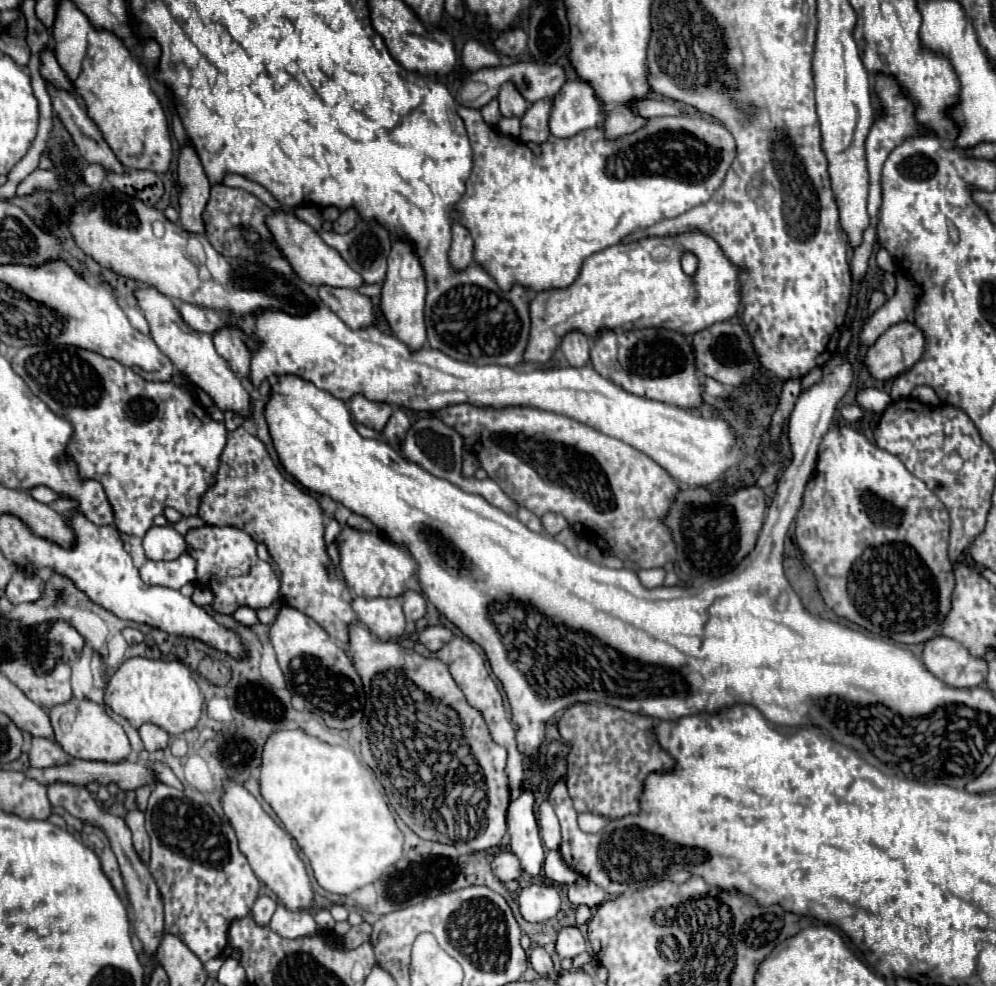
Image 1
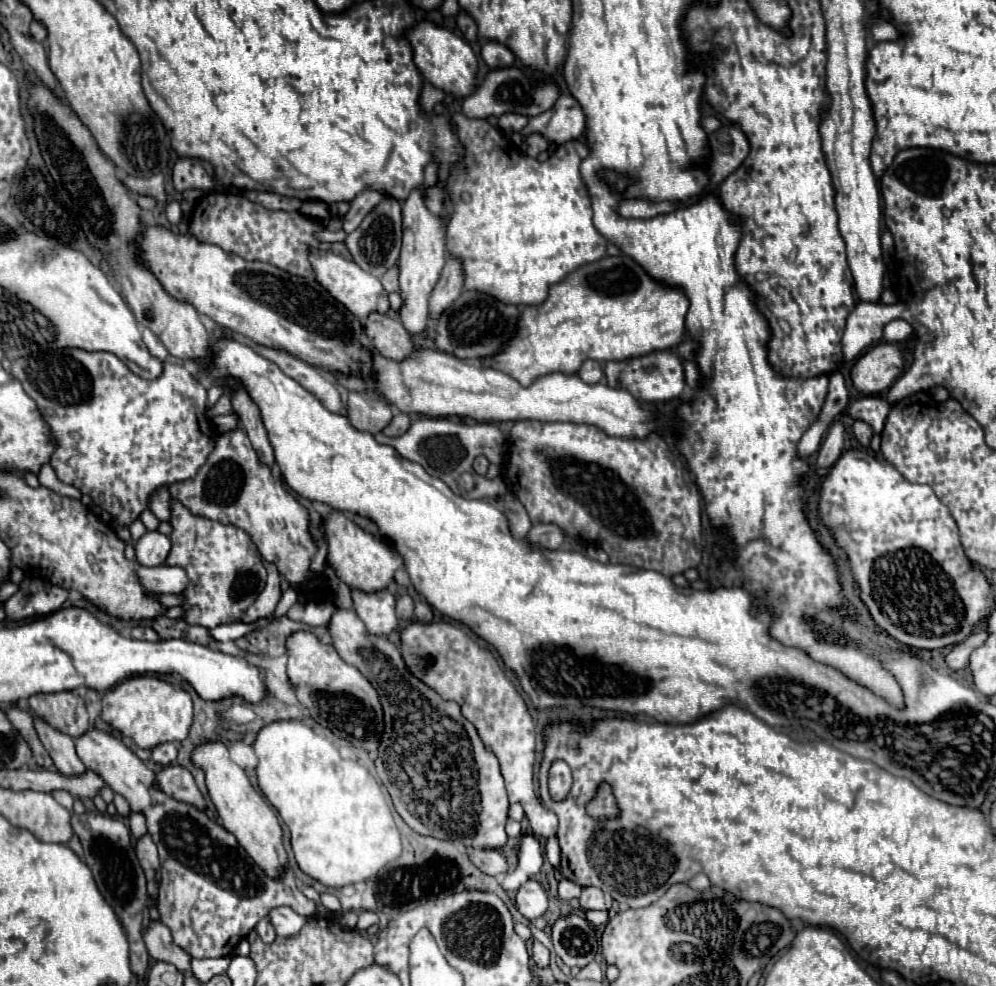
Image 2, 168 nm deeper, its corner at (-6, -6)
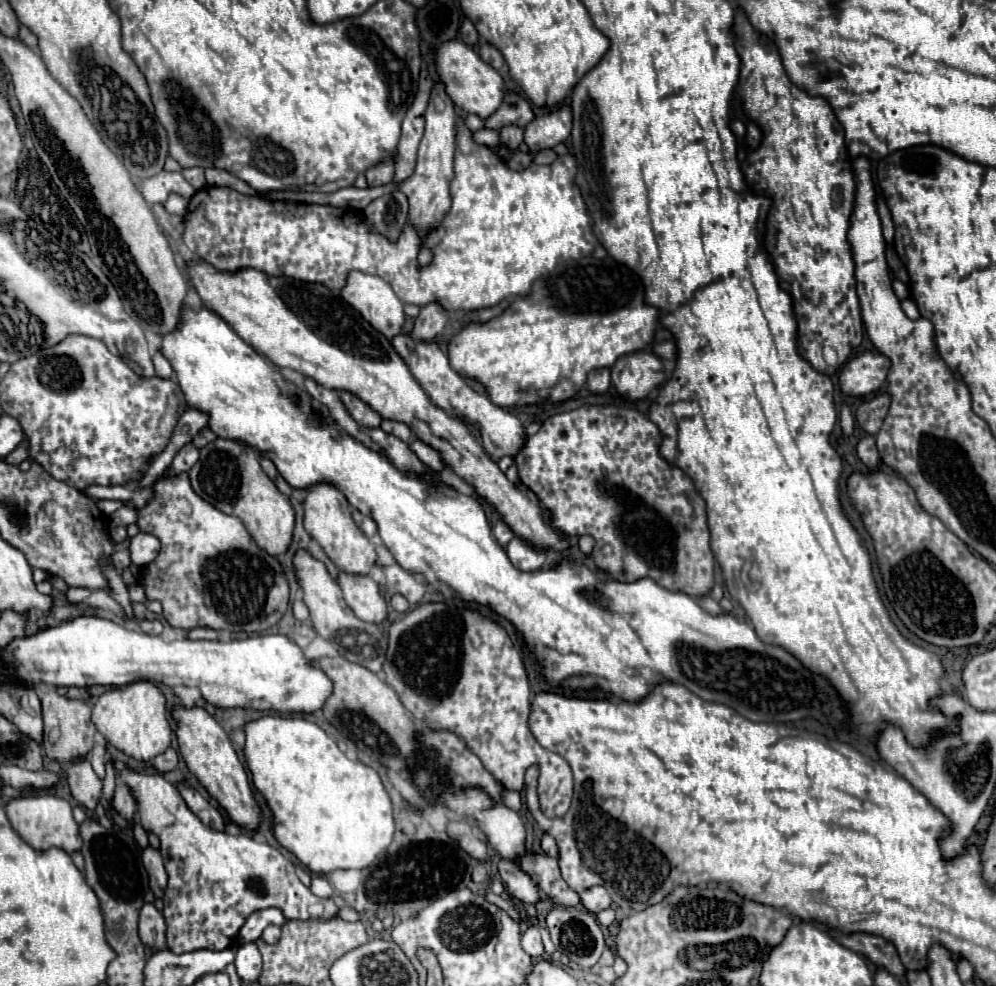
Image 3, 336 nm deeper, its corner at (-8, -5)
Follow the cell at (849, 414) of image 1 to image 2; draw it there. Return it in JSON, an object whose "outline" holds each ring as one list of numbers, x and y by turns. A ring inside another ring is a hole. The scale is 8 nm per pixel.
{"outline":[[855,421,855,423,853,423,853,433,855,433,855,437,859,439,859,443,867,447,869,441,871,441,873,429,871,429,871,425,867,425,865,421]]}

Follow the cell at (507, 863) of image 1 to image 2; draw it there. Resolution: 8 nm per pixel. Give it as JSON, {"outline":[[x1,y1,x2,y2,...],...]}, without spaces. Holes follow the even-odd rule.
{"outline":[[471,851,471,861,491,877,507,873,507,861,499,851]]}

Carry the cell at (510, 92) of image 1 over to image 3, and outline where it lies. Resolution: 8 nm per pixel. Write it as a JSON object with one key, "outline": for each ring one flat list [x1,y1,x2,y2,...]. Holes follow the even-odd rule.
{"outline":[[505,126,501,128,501,144,505,148,511,148,511,150,517,150,519,144,523,142,523,130,519,126]]}

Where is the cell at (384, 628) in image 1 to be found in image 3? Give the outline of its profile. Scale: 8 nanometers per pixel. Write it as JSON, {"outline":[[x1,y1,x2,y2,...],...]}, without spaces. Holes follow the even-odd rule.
{"outline":[[339,572,337,582,343,590,347,606,365,622,383,622,387,618,387,604,379,592,375,580,365,574,347,574]]}

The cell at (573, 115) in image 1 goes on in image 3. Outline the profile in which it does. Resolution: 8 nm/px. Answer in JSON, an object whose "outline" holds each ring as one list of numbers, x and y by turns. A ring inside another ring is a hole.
{"outline":[[567,106,539,116,525,128,525,144,531,152,553,148,571,134,571,110]]}

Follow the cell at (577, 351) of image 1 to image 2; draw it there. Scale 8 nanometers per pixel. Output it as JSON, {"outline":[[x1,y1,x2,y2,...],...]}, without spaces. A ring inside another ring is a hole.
{"outline":[[587,359,583,361,583,365,579,367,577,375,585,381,585,383,599,383,601,377,603,377,603,365,593,361,593,359]]}

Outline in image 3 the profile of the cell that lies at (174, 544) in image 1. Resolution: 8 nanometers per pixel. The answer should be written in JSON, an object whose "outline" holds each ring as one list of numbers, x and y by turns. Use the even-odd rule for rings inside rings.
{"outline":[[139,532,137,536,131,538,131,544,129,544,131,562,135,566,145,566,145,564,153,562,153,558,157,556,159,548,161,548,161,544,157,542,157,538,153,538,151,534]]}

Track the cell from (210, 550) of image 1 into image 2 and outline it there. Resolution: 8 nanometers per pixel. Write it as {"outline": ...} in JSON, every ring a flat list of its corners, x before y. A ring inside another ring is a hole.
{"outline":[[175,499,171,527,173,527,171,533,173,549,171,555,167,557,167,565,179,565,189,575,189,585,183,591,183,597,187,599,187,603,183,605,187,609,185,615,187,623,213,629,221,623,233,621,251,623,259,617,269,617,275,611,281,599,279,573,271,563,265,563,261,559,267,575,263,589,259,591,259,551,243,529,235,525,223,525,219,521,211,521,205,517,197,517]]}

